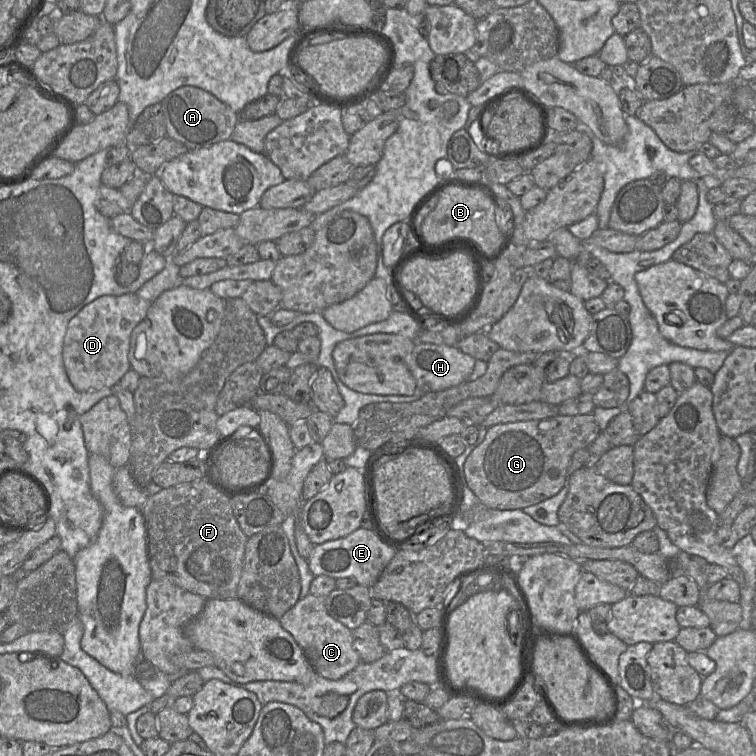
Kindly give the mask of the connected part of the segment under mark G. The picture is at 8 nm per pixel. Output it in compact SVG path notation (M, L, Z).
M593 414L556 415L543 420L519 421L491 426L485 438L467 457L463 476L467 486L486 508L498 510L524 509L555 496L567 483L573 454L588 446L601 432Z

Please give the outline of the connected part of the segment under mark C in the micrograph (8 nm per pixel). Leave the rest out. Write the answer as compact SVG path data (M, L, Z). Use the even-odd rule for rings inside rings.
M311 593L300 598L279 618L279 622L292 635L315 673L329 680L338 680L352 671L361 659L354 648L352 631L329 615L325 598Z

